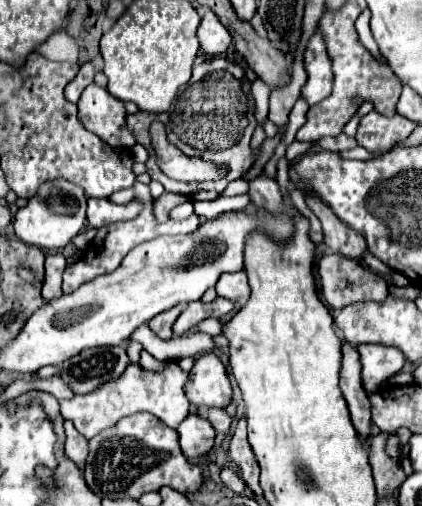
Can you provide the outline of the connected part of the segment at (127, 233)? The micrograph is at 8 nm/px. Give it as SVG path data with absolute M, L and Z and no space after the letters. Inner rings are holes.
M135 182L131 188L119 190L119 192L115 192L115 194L109 196L109 200L115 202L115 204L125 204L125 202L129 202L129 200L133 200L133 198L139 198L139 200L145 204L145 208L141 210L141 214L139 214L135 220L127 220L127 222L119 222L119 224L109 224L109 226L105 228L105 236L103 236L103 240L101 240L101 250L99 250L99 242L97 242L97 240L99 240L99 232L97 232L97 238L95 238L93 244L83 252L83 256L79 258L79 262L69 264L69 266L65 268L65 272L63 272L63 292L65 292L65 294L73 292L77 286L93 280L93 278L99 276L99 274L109 274L109 272L113 272L113 270L121 264L121 260L127 256L127 252L131 252L131 250L133 250L135 246L139 246L141 242L153 240L153 238L157 238L157 236L161 236L161 234L189 234L189 232L193 232L193 230L199 226L199 218L197 218L195 214L189 216L189 218L185 218L185 220L171 220L171 218L169 218L167 222L159 224L157 218L155 218L155 214L153 214L153 196L151 196L151 192L149 192L149 186L145 186L145 184L141 184L141 182Z

